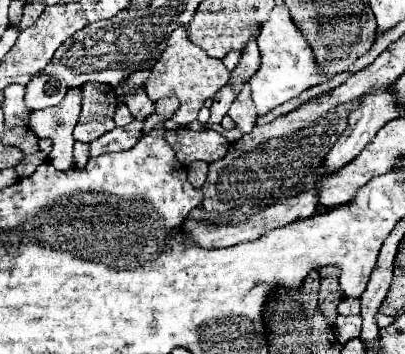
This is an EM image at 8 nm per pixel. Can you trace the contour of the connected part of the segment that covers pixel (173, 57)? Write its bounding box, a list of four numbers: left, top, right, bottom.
[145,27,231,125]

